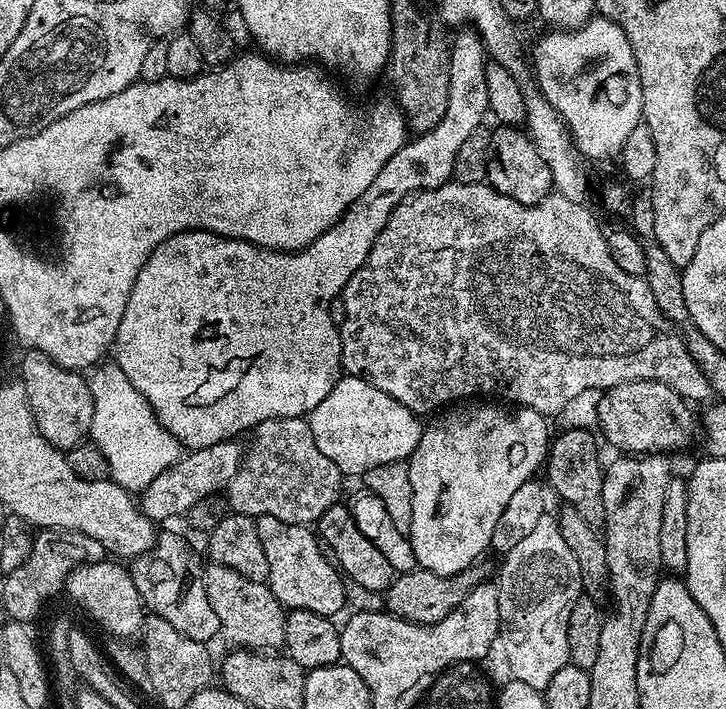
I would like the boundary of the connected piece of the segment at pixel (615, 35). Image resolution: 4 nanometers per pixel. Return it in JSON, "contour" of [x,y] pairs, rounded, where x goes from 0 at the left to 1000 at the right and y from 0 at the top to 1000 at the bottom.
{"contour":[[[822,21],[792,42],[755,42],[733,71],[730,68],[730,90],[736,97],[738,120],[758,150],[763,150],[763,155],[777,168],[788,189],[788,202],[799,219],[811,227],[853,221],[862,193],[873,185],[873,178],[884,173],[887,161],[884,116],[860,44],[829,21]]]}

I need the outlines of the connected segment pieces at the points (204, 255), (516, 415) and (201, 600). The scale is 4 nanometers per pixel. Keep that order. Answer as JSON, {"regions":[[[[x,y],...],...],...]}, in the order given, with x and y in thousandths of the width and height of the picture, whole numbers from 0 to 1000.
{"regions":[[[[634,42],[620,62],[620,116],[617,117],[617,148],[614,161],[591,186],[583,186],[566,193],[526,234],[521,251],[510,257],[510,262],[481,293],[471,302],[471,307],[449,330],[439,333],[433,341],[427,341],[424,350],[415,355],[380,355],[375,350],[357,350],[354,344],[346,344],[337,339],[320,339],[315,333],[302,333],[293,327],[247,327],[229,341],[223,341],[201,364],[196,381],[190,381],[190,392],[185,392],[185,409],[179,409],[179,420],[174,426],[174,437],[168,443],[168,454],[160,467],[160,482],[157,487],[157,511],[179,533],[185,550],[201,561],[201,567],[212,578],[218,595],[231,611],[240,616],[255,633],[269,635],[295,629],[307,621],[325,621],[329,609],[346,611],[361,595],[376,592],[377,590],[405,590],[406,587],[423,588],[455,556],[455,550],[471,529],[471,515],[468,511],[468,464],[464,453],[457,453],[457,427],[464,427],[466,419],[472,413],[477,398],[482,398],[485,388],[504,370],[521,330],[526,330],[526,319],[543,302],[543,296],[556,283],[561,276],[570,271],[587,265],[601,265],[606,260],[616,260],[624,252],[625,223],[631,217],[631,210],[636,207],[636,200],[653,189],[656,181],[668,173],[672,158],[672,140],[669,138],[669,75],[667,72],[667,58],[650,42]]],[[[634,567],[627,573],[618,574],[616,580],[606,585],[599,588],[602,592],[591,604],[588,599],[580,608],[576,629],[559,650],[565,663],[565,687],[570,690],[570,736],[565,736],[562,755],[567,764],[570,787],[577,800],[592,804],[605,812],[629,812],[632,807],[642,804],[649,795],[657,794],[665,786],[661,783],[667,777],[671,780],[676,774],[678,760],[680,759],[680,742],[686,742],[686,731],[691,731],[691,719],[697,719],[702,701],[712,694],[713,685],[719,685],[726,677],[734,676],[740,670],[738,664],[742,660],[745,664],[747,656],[753,650],[758,625],[756,594],[745,581],[734,575],[709,575],[696,573],[689,567]]],[[[222,749],[209,774],[180,791],[179,805],[185,815],[185,827],[190,827],[190,838],[198,846],[198,856],[208,867],[229,872],[229,877],[234,877],[240,889],[251,889],[256,900],[288,906],[287,903],[303,897],[300,866],[295,866],[295,855],[289,855],[289,843],[284,843],[278,794],[275,795],[274,787],[270,786],[269,776],[245,752]]]]}

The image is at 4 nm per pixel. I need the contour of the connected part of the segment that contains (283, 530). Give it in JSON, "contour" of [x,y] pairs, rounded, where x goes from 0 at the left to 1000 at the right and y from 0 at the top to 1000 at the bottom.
{"contour":[[[355,728],[351,735],[361,776],[366,780],[366,793],[372,798],[368,825],[380,848],[397,860],[427,860],[445,869],[461,870],[463,863],[475,862],[475,814],[463,798],[444,787],[438,777],[437,752],[428,743],[388,736],[376,728]]]}

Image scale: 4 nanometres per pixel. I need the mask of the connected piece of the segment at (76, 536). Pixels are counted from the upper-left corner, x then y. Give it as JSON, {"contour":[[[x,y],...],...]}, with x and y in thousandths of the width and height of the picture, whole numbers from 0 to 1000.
{"contour":[[[58,748],[58,759],[47,759],[44,774],[36,787],[36,793],[30,793],[30,798],[25,798],[18,807],[10,808],[6,817],[6,858],[11,862],[8,866],[11,874],[30,874],[34,877],[48,876],[48,869],[55,863],[55,846],[66,846],[70,841],[77,841],[81,835],[90,834],[94,810],[101,807],[109,795],[116,795],[116,787],[124,784],[121,776],[129,776],[127,770],[140,770],[140,764],[129,764],[129,759],[124,759],[112,750],[80,750],[76,748]]]}

